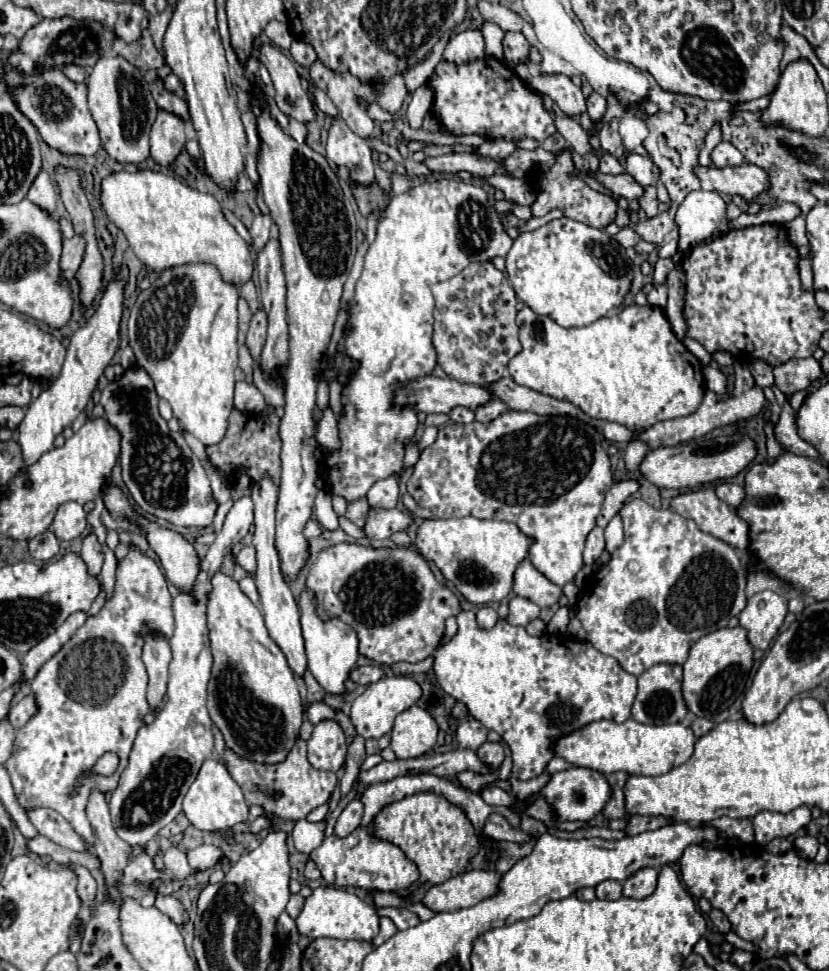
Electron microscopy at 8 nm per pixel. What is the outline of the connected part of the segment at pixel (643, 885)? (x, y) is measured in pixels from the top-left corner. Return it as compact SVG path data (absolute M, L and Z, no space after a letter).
M642 868L624 882L624 896L644 900L644 898L654 894L656 880L658 880L656 868Z

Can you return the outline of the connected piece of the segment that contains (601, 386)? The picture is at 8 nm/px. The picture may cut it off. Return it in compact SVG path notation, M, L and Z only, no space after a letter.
M630 304L614 316L604 316L582 328L562 328L554 320L538 316L528 306L524 306L518 312L516 322L520 324L522 352L508 364L508 372L514 382L540 394L572 402L592 418L644 430L660 420L670 420L696 412L704 398L706 386L702 376L702 364L674 336L672 326L660 306Z

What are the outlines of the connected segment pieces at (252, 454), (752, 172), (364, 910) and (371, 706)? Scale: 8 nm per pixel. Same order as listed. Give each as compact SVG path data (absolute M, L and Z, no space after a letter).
M234 408L228 422L230 426L224 440L220 444L206 448L210 462L224 474L234 474L238 468L246 468L252 480L260 480L264 472L268 472L274 478L274 482L278 482L280 480L280 436L278 436L280 420L274 414L274 408L266 408L260 422L250 422L246 414Z
M740 164L740 166L694 166L694 174L704 182L708 180L716 192L730 194L730 196L742 196L746 200L762 194L768 188L768 174L754 166L754 164Z
M320 886L312 892L310 898L306 898L306 904L296 918L298 932L302 936L308 936L310 940L316 938L338 938L338 940L366 940L370 942L380 932L380 918L368 902L360 900L356 894L346 892L344 888L332 888L332 886Z
M386 676L380 682L374 682L366 688L364 694L360 694L354 702L352 702L352 712L350 712L350 720L356 728L356 732L364 738L380 738L386 732L392 730L394 726L394 718L408 710L410 706L414 706L422 696L422 688L420 684L410 678L410 676Z

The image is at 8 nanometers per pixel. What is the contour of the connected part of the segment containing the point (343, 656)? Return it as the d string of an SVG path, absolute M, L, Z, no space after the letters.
M304 590L300 596L300 606L302 606L302 634L304 634L304 642L306 642L306 656L308 656L308 670L314 674L314 678L318 680L318 684L328 692L328 694L336 694L342 696L346 694L346 680L350 678L350 672L356 668L358 662L358 636L356 632L346 626L342 620L338 618L330 618L330 620L320 620L316 616L316 602L314 602L314 594L310 590Z

